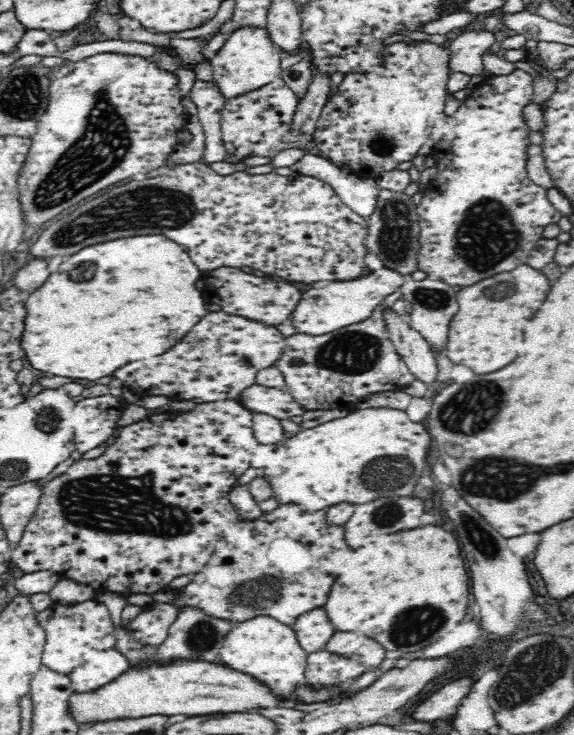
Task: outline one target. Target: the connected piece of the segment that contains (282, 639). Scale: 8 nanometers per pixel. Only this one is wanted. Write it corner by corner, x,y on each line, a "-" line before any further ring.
260,615
250,620
240,621
226,633
220,650
220,660
246,672
272,688
274,694
284,698
294,698
294,688
298,684
306,684
306,652
296,640
296,633
291,625
280,623
272,616

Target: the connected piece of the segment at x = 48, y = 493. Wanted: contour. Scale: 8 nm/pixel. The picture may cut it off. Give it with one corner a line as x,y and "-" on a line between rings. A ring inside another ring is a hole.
237,399
196,404
187,412
171,410
157,411
138,422
123,426
114,443
107,446
108,450
94,459
74,461
66,473
54,478
45,485
36,513
26,524
24,535
16,548
11,550
11,559
25,573
38,571
54,571
60,580
75,580
90,585
97,594
106,591
118,593
124,598
131,594
154,594
159,590
168,589
170,582
178,576
194,575
200,572
209,562
215,549
215,543
221,539
233,524
239,521
238,511
230,503
229,492
238,484
239,477
250,468
250,452
248,444
258,444
252,434
253,412
242,406

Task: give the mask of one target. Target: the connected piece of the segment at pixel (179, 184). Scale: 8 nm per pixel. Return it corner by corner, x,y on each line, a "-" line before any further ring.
202,160
174,165
170,173
163,172
156,177
131,180
94,200
88,200
86,204
80,204
74,212
46,228
28,250
33,258
50,258
58,254
72,256
90,244
136,234
166,235
188,250
190,258
202,272
220,266
249,271
258,269
266,275
275,274
283,280
306,284
319,280
352,280
369,273
364,263
367,219
348,208
329,184
295,171
289,176
274,172
252,176
244,171
224,176
213,171

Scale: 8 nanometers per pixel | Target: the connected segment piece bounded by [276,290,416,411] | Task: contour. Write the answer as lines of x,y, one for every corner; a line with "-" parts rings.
400,290
395,293
386,296
374,311
366,320
358,322
356,324
349,324
348,326
343,326
342,328
327,332
326,334
321,335
310,335
306,333
296,333
292,336
284,338
285,344
282,349
282,356
276,360
276,367
280,369
280,372
284,375
285,378
285,389
294,397
294,400
298,401
302,408
306,410
330,410
330,408
338,408
338,410
346,409
348,406
352,406
357,402
360,402
365,396
369,394
376,394
376,392
386,392
386,391
399,391
403,390
408,384
410,384
415,378
414,374
409,371
409,368
406,366
402,357
398,354
398,351
395,349
394,343
390,340
389,332
386,328
386,323
383,321
383,312
388,308
392,308
393,304
400,298
403,294

